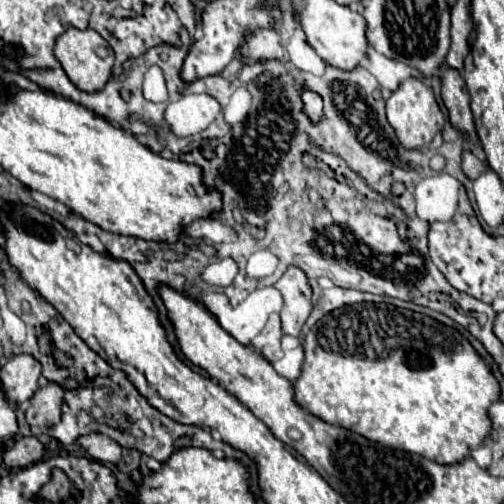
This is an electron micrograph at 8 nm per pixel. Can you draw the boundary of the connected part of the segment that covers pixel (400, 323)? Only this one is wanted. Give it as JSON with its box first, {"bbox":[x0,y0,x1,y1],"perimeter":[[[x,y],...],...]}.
{"bbox":[294,302,500,464],"perimeter":[[[362,302],[362,304],[350,304],[350,306],[342,306],[334,312],[330,312],[328,316],[324,316],[306,336],[304,342],[304,352],[306,352],[306,360],[302,366],[302,374],[300,378],[294,382],[294,390],[296,390],[296,402],[306,408],[308,412],[312,412],[314,416],[330,422],[330,424],[338,424],[342,428],[348,428],[372,442],[378,442],[382,446],[394,448],[394,450],[404,450],[404,452],[412,452],[412,454],[420,454],[432,462],[438,464],[456,464],[462,462],[464,458],[470,456],[470,452],[478,446],[484,444],[484,438],[490,436],[492,432],[492,420],[488,416],[488,408],[492,402],[500,400],[500,384],[496,380],[496,376],[492,374],[490,366],[482,360],[482,356],[474,350],[474,346],[456,330],[450,328],[426,314],[420,312],[412,312],[406,308],[396,308],[392,304],[382,302],[380,306],[376,306],[374,302]]]}

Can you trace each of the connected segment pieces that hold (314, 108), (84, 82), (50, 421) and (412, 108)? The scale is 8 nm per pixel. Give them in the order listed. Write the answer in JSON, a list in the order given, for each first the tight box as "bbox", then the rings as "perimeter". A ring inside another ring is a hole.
[{"bbox":[302,90,322,122],"perimeter":[[[304,90],[304,92],[302,92],[302,100],[304,100],[304,112],[306,112],[314,122],[318,122],[320,116],[322,116],[322,98],[320,98],[316,92]]]},{"bbox":[54,28,114,92],"perimeter":[[[68,28],[54,46],[54,56],[60,60],[62,68],[66,70],[68,78],[82,90],[86,92],[98,92],[104,88],[104,84],[110,80],[112,76],[112,64],[114,64],[114,52],[110,48],[110,44],[92,28],[86,30],[76,30],[76,28]],[[100,50],[106,50],[104,54],[100,54]]]},{"bbox":[26,382,64,428],"perimeter":[[[46,382],[30,398],[26,408],[26,420],[30,426],[50,428],[60,422],[60,406],[64,402],[64,388],[56,382]]]},{"bbox":[386,78,444,148],"perimeter":[[[406,78],[396,92],[386,100],[386,116],[392,128],[396,130],[396,136],[404,148],[426,148],[430,140],[442,130],[444,124],[444,114],[434,98],[432,88],[420,80],[420,78]]]}]

